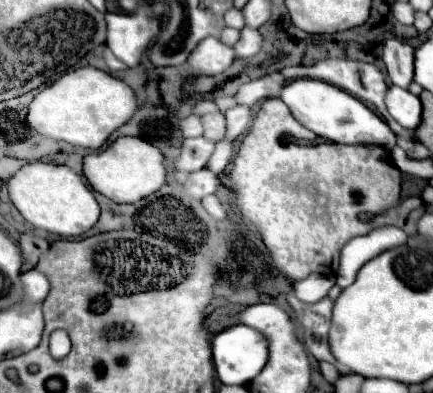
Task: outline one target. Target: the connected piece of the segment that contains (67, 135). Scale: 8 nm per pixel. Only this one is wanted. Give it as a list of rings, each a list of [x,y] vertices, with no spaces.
[[[81,67],[65,73],[35,95],[27,107],[27,125],[39,135],[55,141],[65,141],[85,149],[99,149],[117,127],[129,121],[135,109],[135,95],[123,81],[95,67]]]

